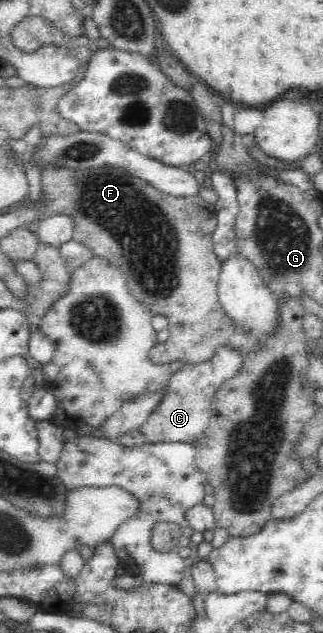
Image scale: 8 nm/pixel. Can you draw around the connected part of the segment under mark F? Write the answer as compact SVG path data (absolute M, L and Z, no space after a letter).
M44 166L41 169L41 174L41 191L43 192L41 199L43 199L45 207L47 207L47 213L69 215L75 223L73 239L78 243L84 244L94 256L108 259L110 264L115 266L127 280L127 287L130 289L130 294L142 306L148 308L148 310L153 313L153 316L159 315L169 320L169 326L167 327L170 332L169 338L165 342L157 342L149 351L149 358L152 363L158 366L170 364L172 361L181 361L188 364L202 363L202 361L208 361L208 359L214 355L214 351L216 351L218 347L222 347L222 345L231 345L234 349L241 351L243 355L244 353L250 353L250 351L256 351L256 347L260 345L258 338L252 334L248 334L242 326L234 324L234 320L230 319L230 316L226 314L219 301L217 286L219 283L221 262L218 260L218 256L216 256L216 251L212 243L212 231L214 230L214 225L216 225L216 214L214 215L212 209L206 209L202 202L193 197L174 197L173 195L168 195L120 168L102 167L70 170Z

